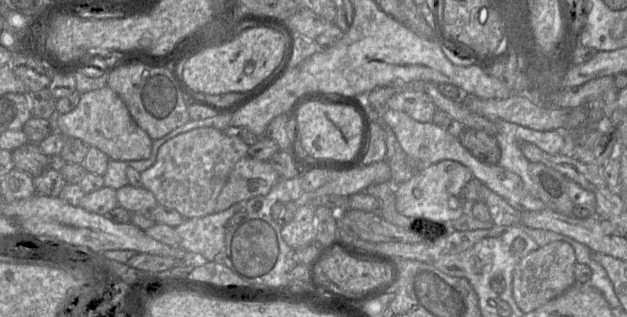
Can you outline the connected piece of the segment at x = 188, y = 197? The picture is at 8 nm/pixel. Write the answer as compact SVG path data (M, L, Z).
M213 127L195 128L165 142L158 151L155 163L141 172L142 187L151 191L159 205L173 208L185 219L215 213L217 198L235 164L248 155L249 146L239 137L227 136Z

